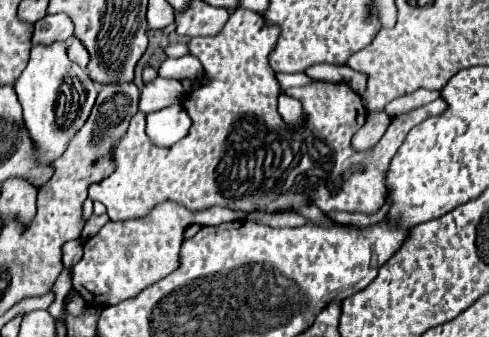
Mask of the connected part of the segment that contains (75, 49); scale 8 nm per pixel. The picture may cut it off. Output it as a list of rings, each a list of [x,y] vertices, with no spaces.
[[[71,38],[69,48],[67,48],[67,56],[69,56],[71,62],[75,62],[75,64],[79,64],[83,70],[87,70],[87,64],[89,64],[89,52],[87,52],[87,48],[81,44],[81,40]]]

